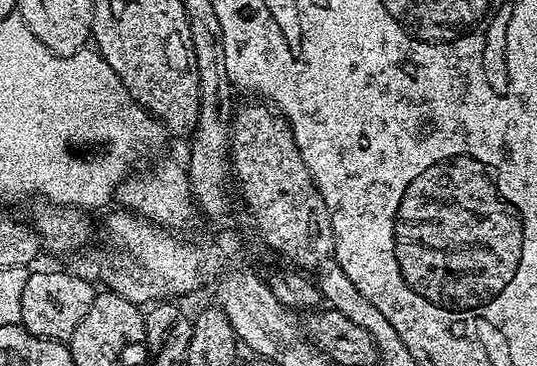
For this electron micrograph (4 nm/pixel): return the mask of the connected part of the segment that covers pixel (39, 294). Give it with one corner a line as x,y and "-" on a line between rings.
36,270
28,275
27,285
23,287
21,325
27,332
40,338
68,343
75,328
79,328
79,320
83,320
83,316
87,316
87,308
91,308
94,283
80,278
76,272
69,271
68,274
65,270

